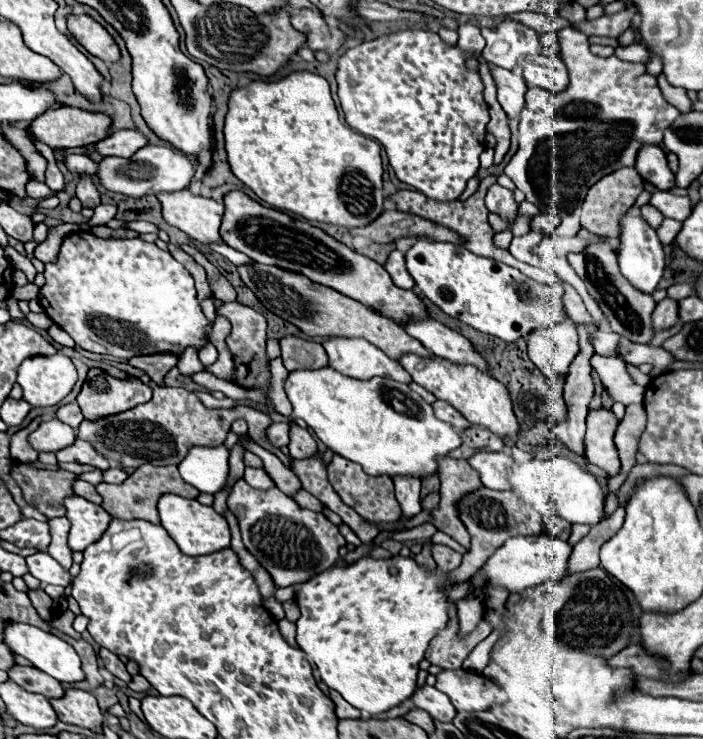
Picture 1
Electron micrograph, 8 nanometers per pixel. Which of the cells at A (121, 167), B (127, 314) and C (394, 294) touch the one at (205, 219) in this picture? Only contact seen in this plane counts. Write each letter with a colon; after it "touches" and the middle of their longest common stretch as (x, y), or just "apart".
A: touches (170, 192)
B: apart
C: touches (221, 222)

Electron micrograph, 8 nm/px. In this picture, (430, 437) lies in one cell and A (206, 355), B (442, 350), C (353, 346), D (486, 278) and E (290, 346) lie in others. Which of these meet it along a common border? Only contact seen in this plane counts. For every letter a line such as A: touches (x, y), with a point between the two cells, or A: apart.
A: apart
B: apart
C: touches (366, 379)
D: apart
E: touches (308, 368)

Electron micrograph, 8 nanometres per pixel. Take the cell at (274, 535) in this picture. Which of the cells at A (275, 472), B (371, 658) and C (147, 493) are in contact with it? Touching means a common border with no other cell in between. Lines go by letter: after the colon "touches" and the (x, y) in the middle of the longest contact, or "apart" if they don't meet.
A: touches (283, 491)
B: touches (318, 572)
C: apart

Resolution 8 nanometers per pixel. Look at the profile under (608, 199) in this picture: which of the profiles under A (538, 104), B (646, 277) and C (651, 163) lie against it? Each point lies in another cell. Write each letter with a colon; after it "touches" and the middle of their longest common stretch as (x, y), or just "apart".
A: touches (595, 183)
B: touches (618, 223)
C: touches (639, 174)

